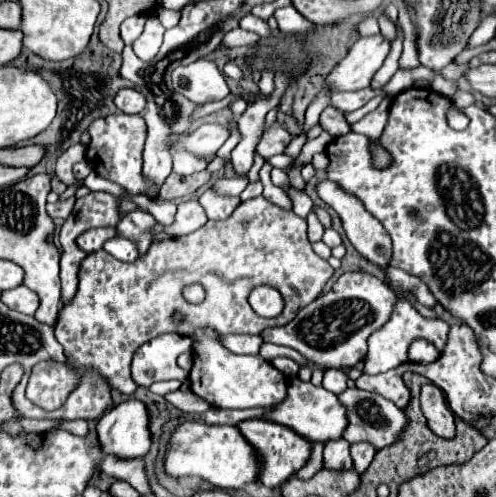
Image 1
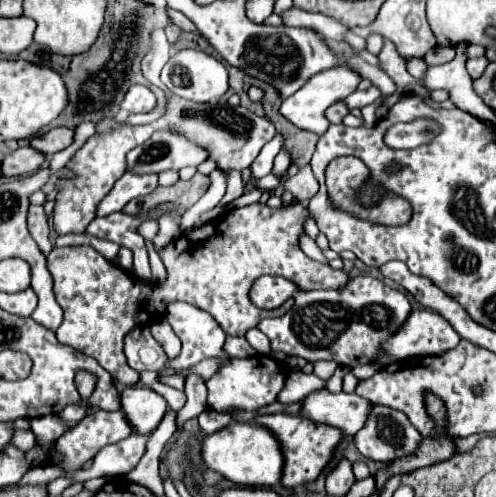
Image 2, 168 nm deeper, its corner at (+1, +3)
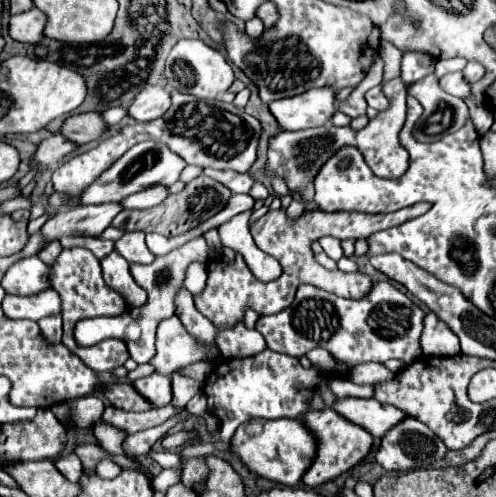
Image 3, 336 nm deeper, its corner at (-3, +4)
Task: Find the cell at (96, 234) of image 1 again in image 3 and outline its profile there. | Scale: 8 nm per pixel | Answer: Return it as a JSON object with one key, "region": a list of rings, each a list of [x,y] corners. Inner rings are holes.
{"region":[[[63,237],[59,241],[61,241],[63,247],[85,247],[85,249],[93,251],[93,255],[97,259],[107,257],[115,249],[113,241],[105,241],[105,239],[99,239],[99,237]]]}

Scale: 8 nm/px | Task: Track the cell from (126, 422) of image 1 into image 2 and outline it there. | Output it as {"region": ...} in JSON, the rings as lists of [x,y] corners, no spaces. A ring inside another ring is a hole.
{"region":[[[125,388],[121,404],[127,420],[135,424],[135,432],[153,432],[167,410],[165,398],[151,388]]]}

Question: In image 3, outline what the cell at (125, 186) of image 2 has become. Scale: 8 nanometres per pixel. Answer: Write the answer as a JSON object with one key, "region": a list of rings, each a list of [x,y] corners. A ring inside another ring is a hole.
{"region":[[[99,203],[87,207],[75,207],[61,211],[43,225],[43,235],[47,241],[59,239],[63,235],[101,235],[121,211],[121,203]]]}

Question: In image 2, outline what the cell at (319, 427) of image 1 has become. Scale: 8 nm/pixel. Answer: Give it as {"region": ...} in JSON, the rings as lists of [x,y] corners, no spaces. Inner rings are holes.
{"region":[[[325,388],[309,394],[303,404],[303,416],[313,422],[341,428],[347,436],[357,434],[369,416],[371,402],[357,394],[331,394]]]}

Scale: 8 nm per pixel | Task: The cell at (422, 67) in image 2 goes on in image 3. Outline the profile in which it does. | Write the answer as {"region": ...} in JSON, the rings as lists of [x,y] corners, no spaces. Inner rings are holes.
{"region":[[[427,75],[409,87],[409,95],[423,105],[423,115],[413,127],[415,139],[433,143],[463,127],[469,109],[463,99],[441,91],[437,77]]]}

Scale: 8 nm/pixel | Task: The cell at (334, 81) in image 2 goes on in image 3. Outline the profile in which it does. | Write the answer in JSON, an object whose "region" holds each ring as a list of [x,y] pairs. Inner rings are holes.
{"region":[[[329,87],[311,89],[303,95],[273,101],[269,109],[281,129],[301,131],[311,127],[323,127],[335,113],[335,95],[337,91],[331,91]]]}

